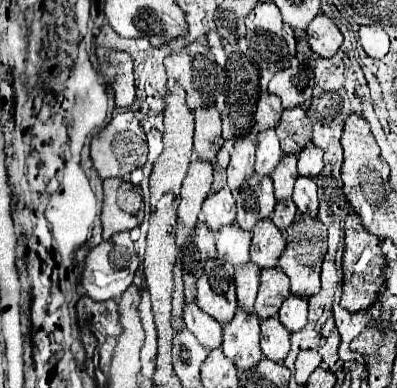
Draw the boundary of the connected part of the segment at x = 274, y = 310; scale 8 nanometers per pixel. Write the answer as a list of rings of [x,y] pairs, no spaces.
[[[278,266],[262,270],[258,298],[256,298],[256,306],[254,306],[256,316],[260,320],[276,316],[282,306],[282,300],[286,296],[290,296],[290,284],[288,284],[286,274],[282,274],[282,270],[278,270]]]

